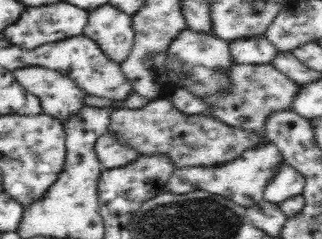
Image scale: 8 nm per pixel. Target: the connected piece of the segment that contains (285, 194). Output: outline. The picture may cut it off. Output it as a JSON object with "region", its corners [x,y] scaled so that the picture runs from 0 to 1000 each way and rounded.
{"region":[[[888,678],[866,711],[817,799],[820,837],[860,854],[876,833],[932,816],[944,778],[944,741]]]}

